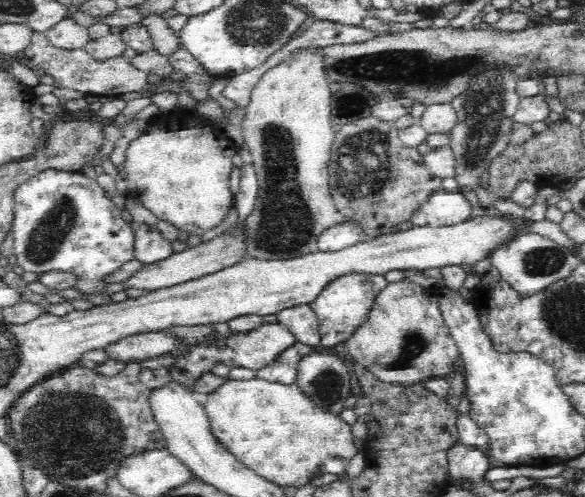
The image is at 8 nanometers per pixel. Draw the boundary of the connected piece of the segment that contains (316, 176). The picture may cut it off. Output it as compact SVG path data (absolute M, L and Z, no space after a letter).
M311 48L291 54L283 63L262 74L251 91L243 126L243 146L249 149L259 192L253 210L244 218L242 239L246 256L263 260L287 260L319 251L317 238L330 226L344 221L329 186L331 144L335 132L331 119L331 95L319 50Z

